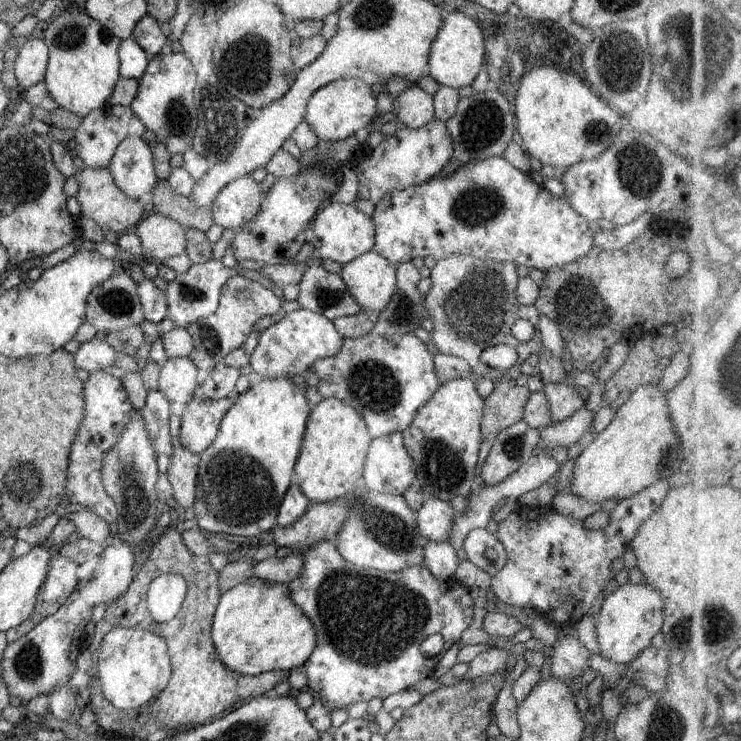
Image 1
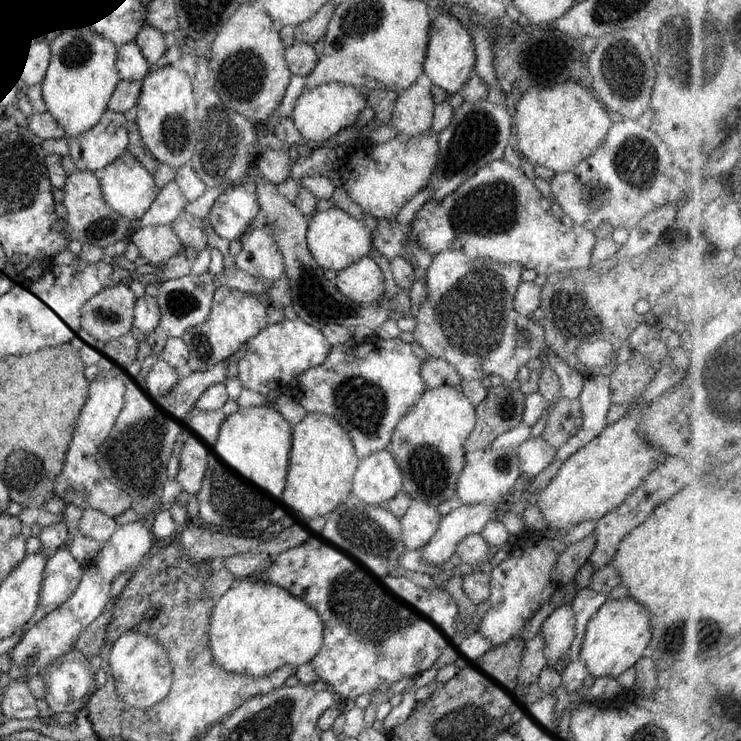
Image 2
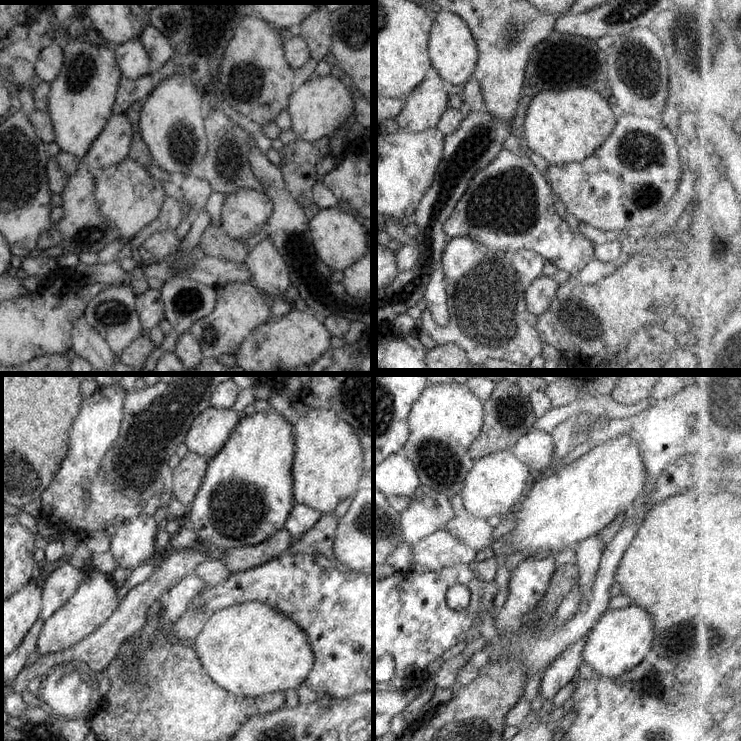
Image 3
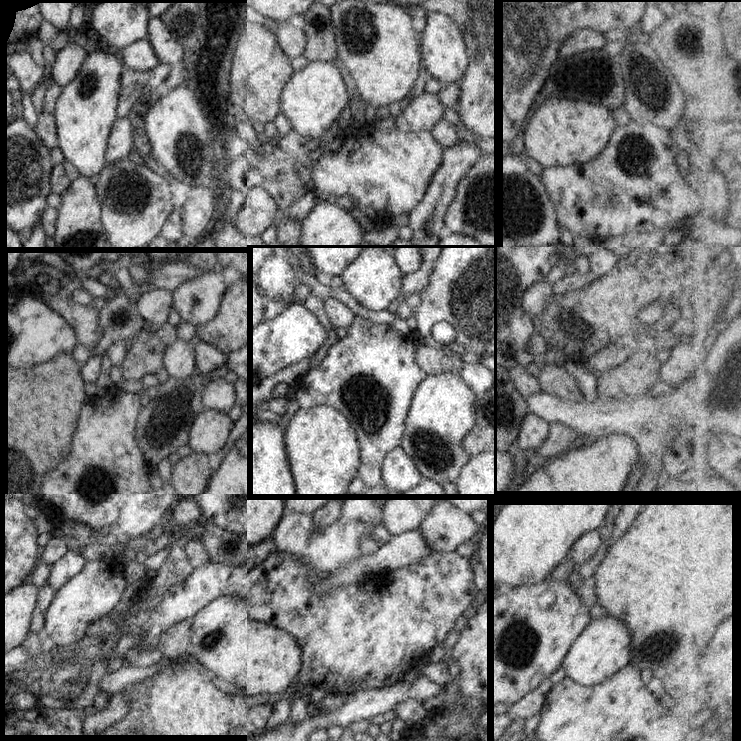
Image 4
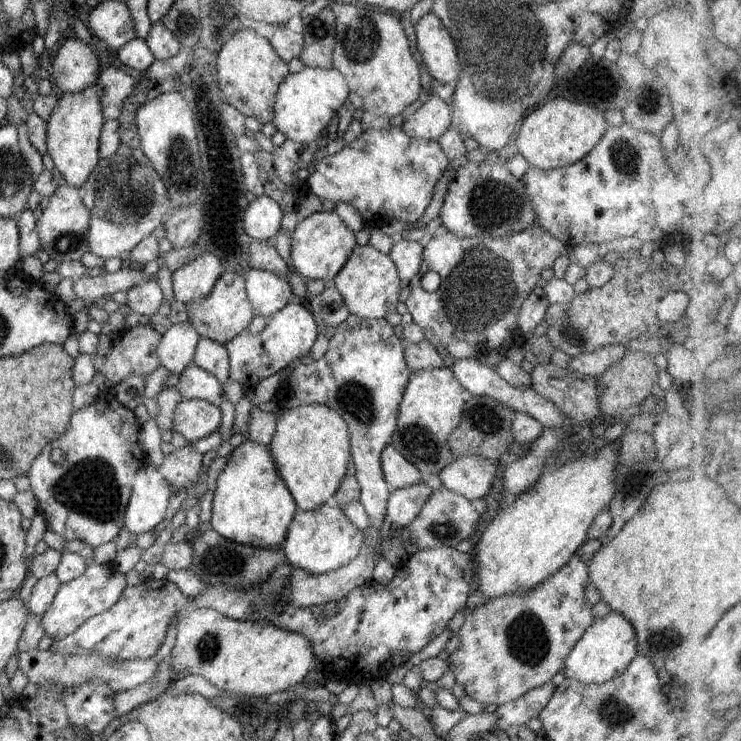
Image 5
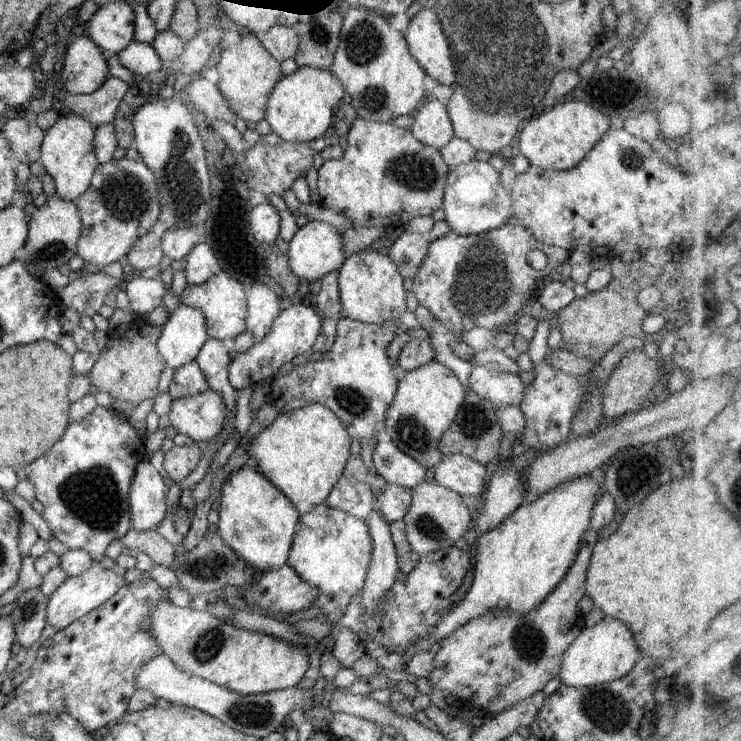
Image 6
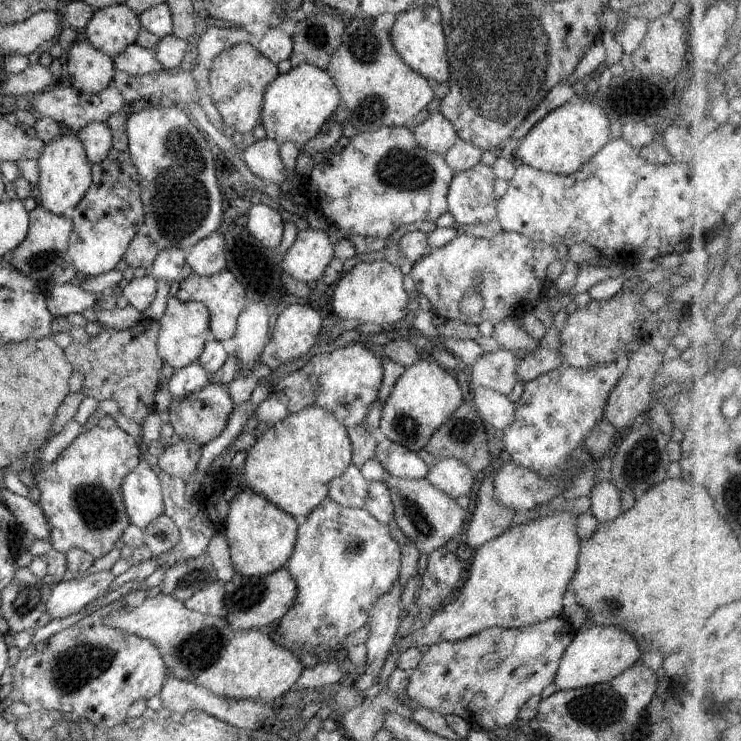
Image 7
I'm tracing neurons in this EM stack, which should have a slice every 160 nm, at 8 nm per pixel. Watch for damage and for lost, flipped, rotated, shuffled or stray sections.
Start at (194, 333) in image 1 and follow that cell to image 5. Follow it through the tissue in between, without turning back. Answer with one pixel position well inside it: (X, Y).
(227, 313)

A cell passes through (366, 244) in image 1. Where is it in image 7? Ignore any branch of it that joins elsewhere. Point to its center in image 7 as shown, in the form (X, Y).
(307, 261)

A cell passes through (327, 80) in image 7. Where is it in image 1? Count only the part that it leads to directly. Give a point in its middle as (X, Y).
(335, 112)

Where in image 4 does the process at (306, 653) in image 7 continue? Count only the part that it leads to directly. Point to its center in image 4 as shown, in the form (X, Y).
(331, 550)

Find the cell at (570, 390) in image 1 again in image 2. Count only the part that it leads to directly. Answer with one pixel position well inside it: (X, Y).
(565, 421)

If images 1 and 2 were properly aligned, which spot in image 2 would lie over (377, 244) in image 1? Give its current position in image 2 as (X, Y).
(372, 250)

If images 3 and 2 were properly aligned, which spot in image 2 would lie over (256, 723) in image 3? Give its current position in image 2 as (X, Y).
(257, 712)

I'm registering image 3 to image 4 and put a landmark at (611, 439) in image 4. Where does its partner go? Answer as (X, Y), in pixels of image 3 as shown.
(614, 449)

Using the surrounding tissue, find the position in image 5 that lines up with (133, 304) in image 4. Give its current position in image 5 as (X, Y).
(126, 298)

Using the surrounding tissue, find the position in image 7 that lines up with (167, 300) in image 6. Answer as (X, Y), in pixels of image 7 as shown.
(167, 300)

